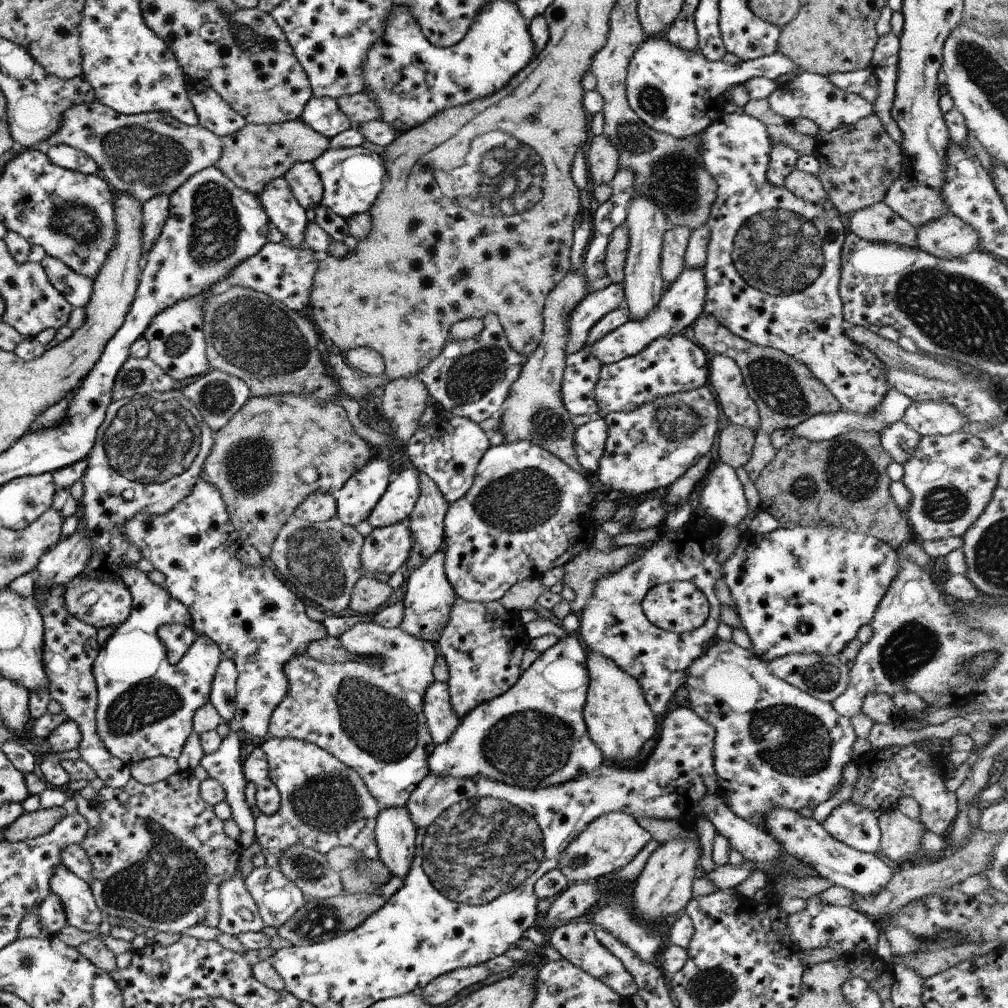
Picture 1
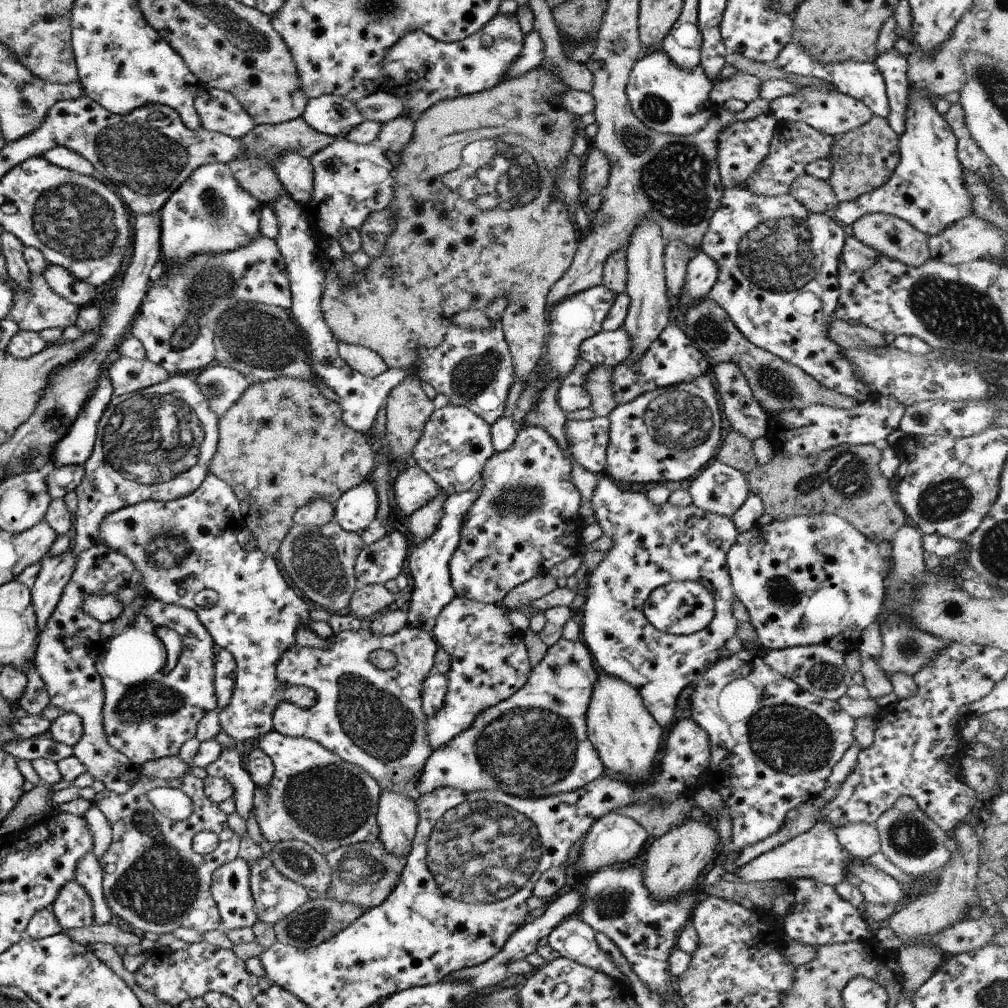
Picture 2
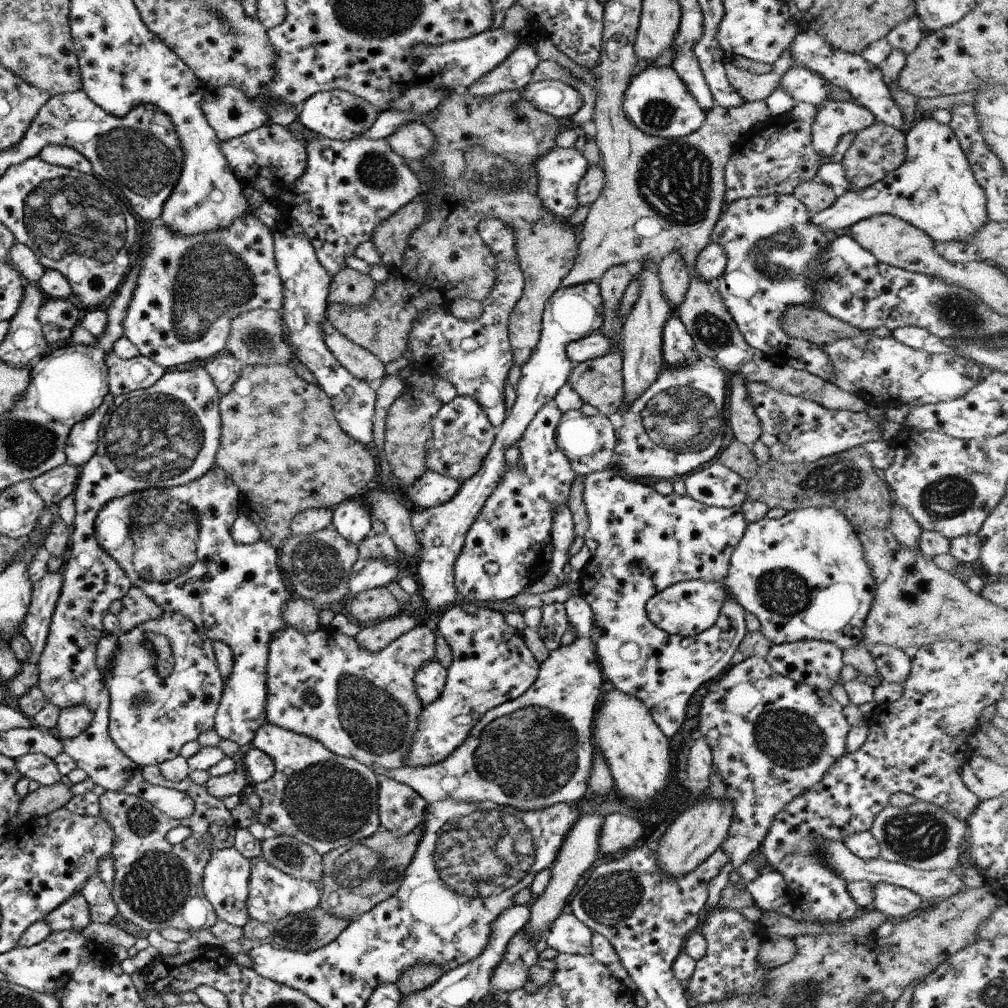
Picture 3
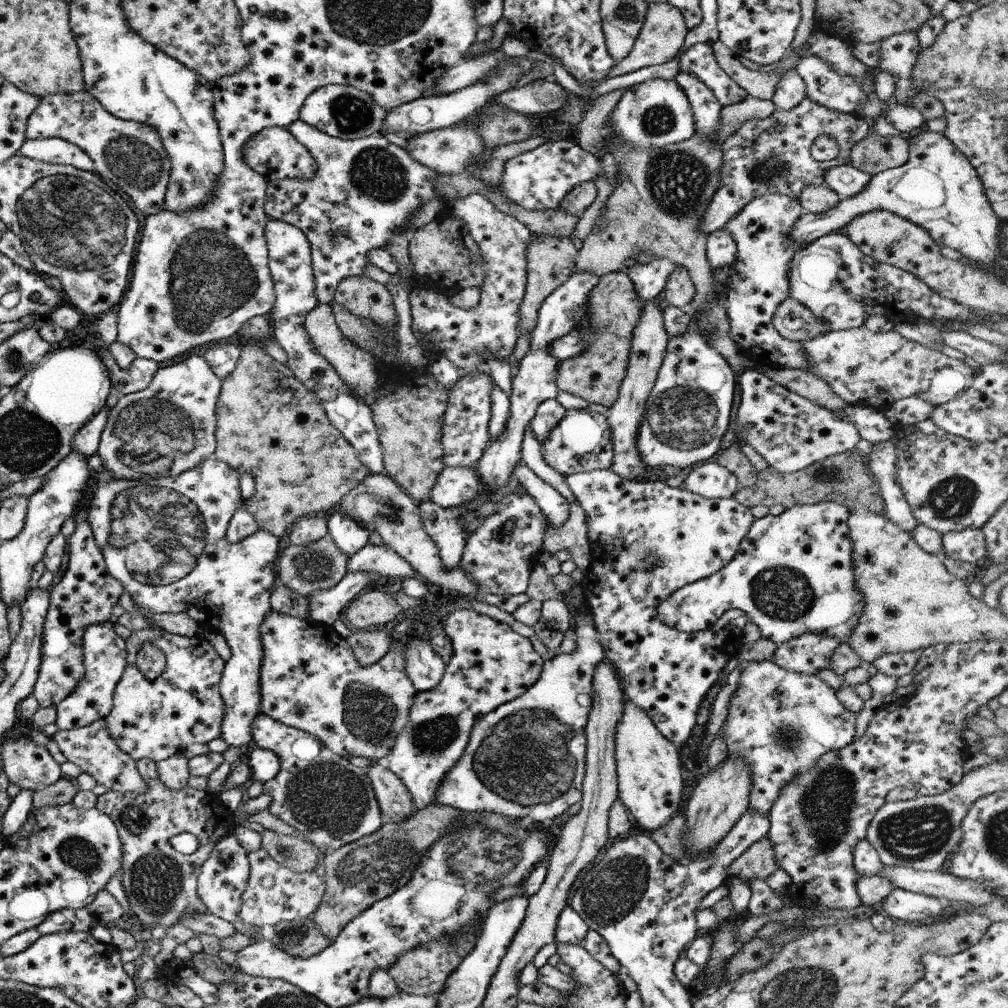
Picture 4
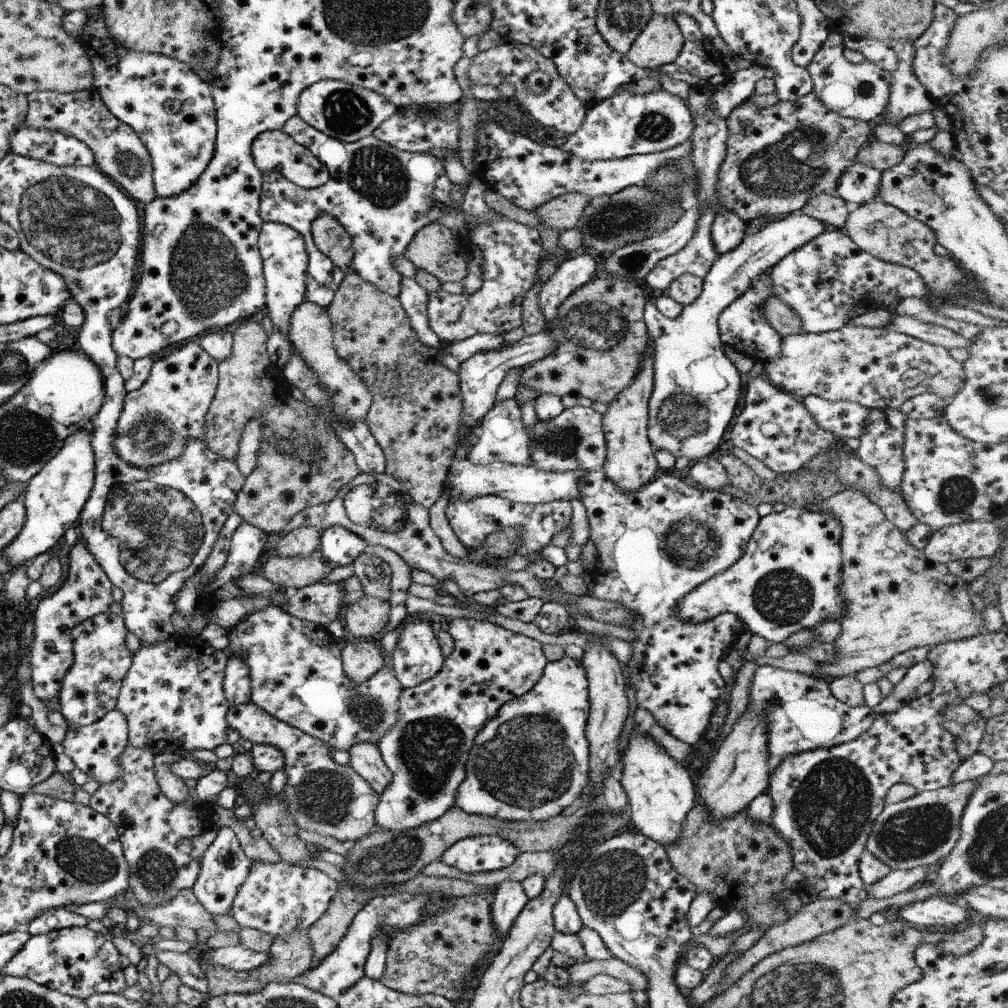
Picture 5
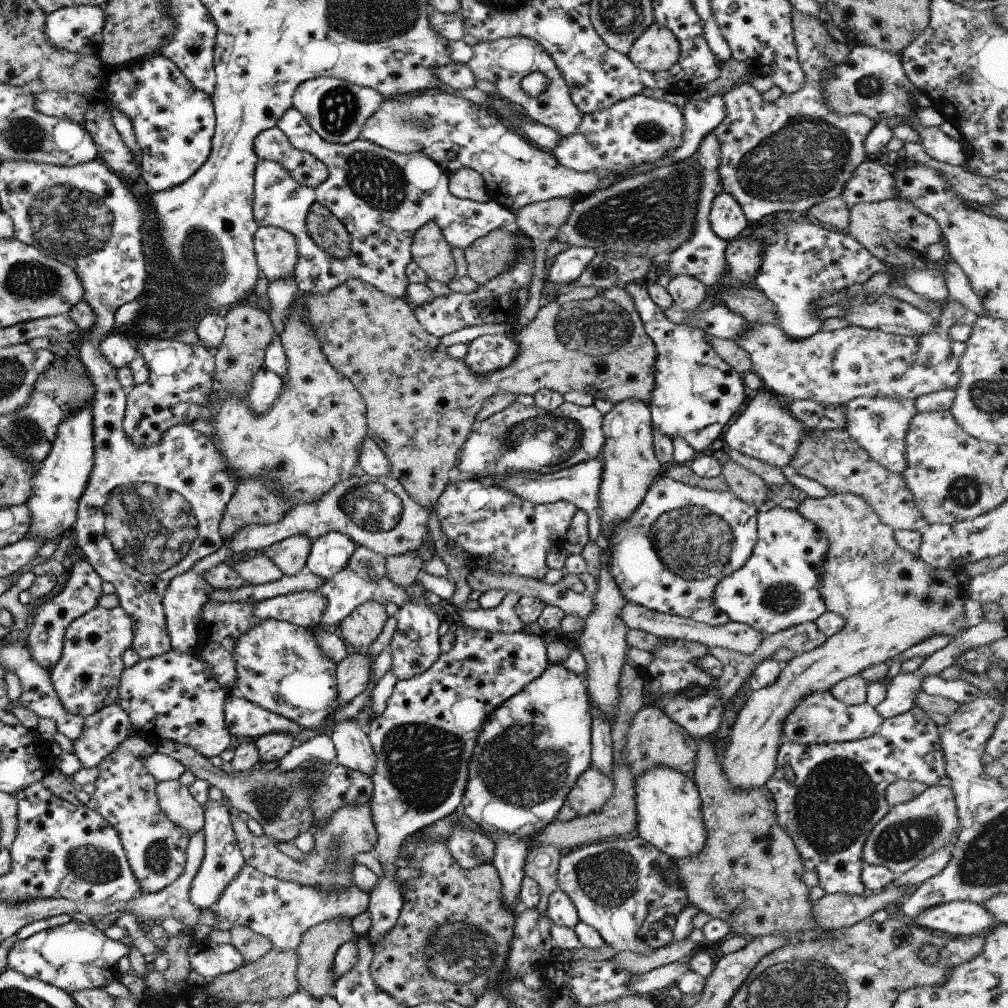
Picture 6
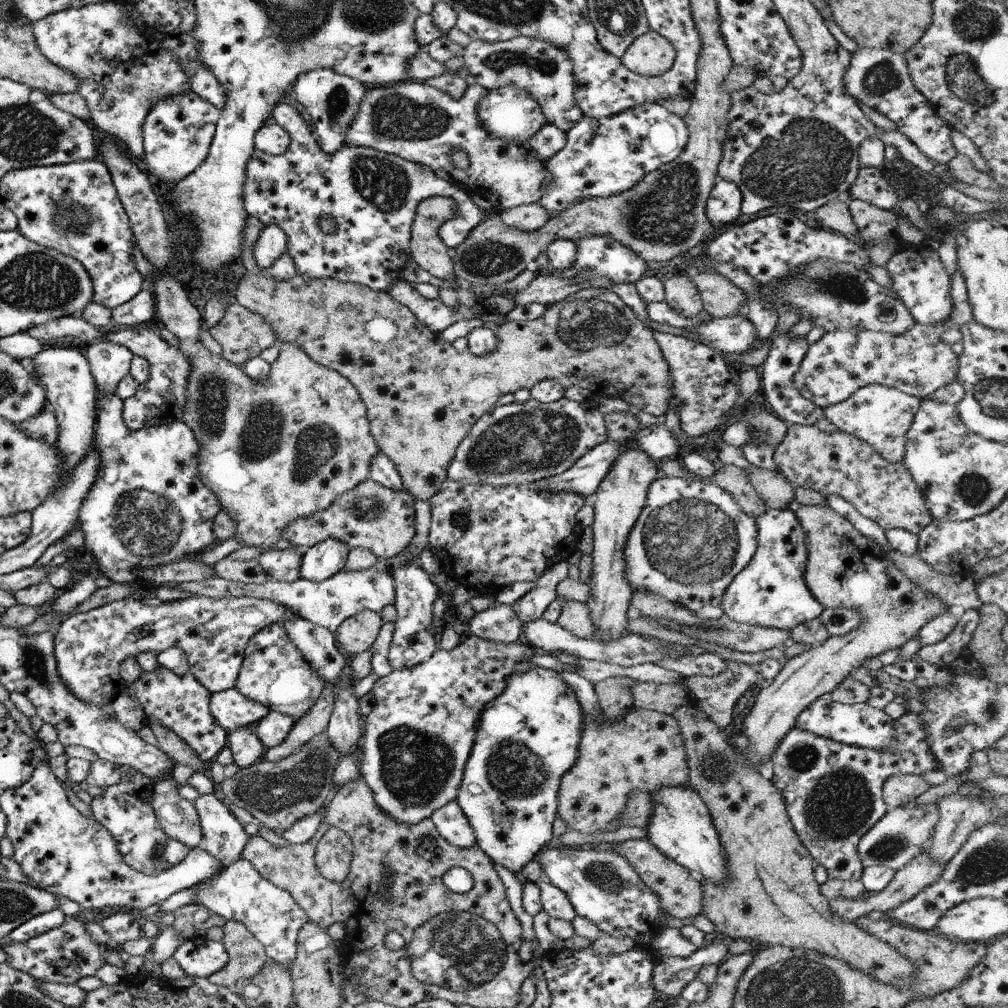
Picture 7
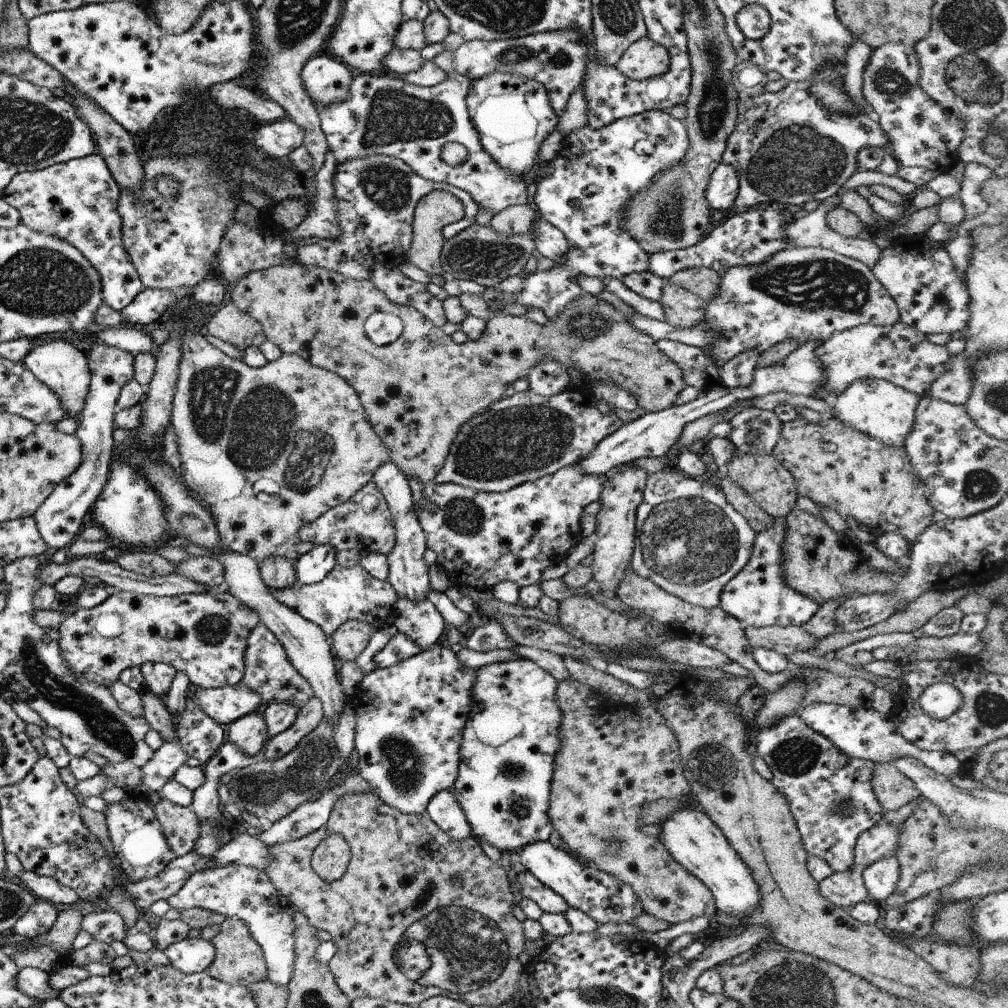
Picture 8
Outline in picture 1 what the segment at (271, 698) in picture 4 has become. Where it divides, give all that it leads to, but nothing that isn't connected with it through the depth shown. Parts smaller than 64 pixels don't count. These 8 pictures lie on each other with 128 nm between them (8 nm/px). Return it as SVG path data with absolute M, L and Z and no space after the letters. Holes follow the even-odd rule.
M374 622L355 624L350 630L344 632L339 639L341 640L343 647L350 654L354 654L354 656L364 655L367 658L378 657L381 660L380 664L367 664L366 662L362 662L360 658L358 658L358 660L348 660L348 662L343 663L328 664L318 662L307 654L294 657L290 662L287 662L284 665L289 689L287 695L281 700L281 703L276 705L274 712L270 717L269 736L281 739L290 737L291 739L305 740L306 742L311 742L312 744L323 748L326 752L329 752L338 760L341 760L346 766L357 770L361 779L364 781L368 792L378 801L380 810L390 807L404 807L414 788L416 788L418 783L429 773L429 756L432 754L436 745L427 725L427 720L423 711L423 702L427 688L435 681L435 678L433 677L433 666L439 655L438 648L431 642L410 636L400 627L386 628Z

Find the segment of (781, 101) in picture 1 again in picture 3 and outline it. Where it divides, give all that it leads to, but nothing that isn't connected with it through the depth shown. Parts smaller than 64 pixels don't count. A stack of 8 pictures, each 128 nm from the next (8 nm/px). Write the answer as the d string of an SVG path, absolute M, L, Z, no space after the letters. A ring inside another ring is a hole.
M826 99L815 107L817 111L812 123L812 147L822 157L833 153L841 136L857 133L877 121L870 110L854 101ZM793 194L792 195L768 195L767 197L750 197L747 199L738 199L730 204L724 206L717 223L714 225L710 240L712 243L721 245L722 248L727 252L727 265L725 274L720 278L714 280L712 284L716 286L718 292L721 294L722 300L728 309L728 312L732 315L734 322L737 324L738 330L741 335L745 338L745 341L756 350L763 352L766 357L778 365L790 365L796 370L808 371L810 374L820 377L822 380L834 383L835 380L835 368L831 363L830 357L825 354L824 349L817 344L810 342L809 340L799 339L796 337L788 336L788 333L784 332L783 326L781 325L781 319L783 314L790 308L796 305L804 306L816 306L814 304L813 297L815 296L815 290L813 289L813 282L811 281L811 266L809 263L814 261L819 253L823 253L825 248L838 237L835 232L825 231L822 227L815 225L811 221L809 210L798 200Z

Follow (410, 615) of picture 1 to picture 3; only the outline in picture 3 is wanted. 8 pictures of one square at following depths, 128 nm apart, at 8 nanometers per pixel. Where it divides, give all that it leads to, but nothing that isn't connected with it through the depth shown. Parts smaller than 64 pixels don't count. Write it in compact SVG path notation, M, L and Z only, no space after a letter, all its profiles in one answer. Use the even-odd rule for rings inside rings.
M589 282L558 288L545 304L538 344L521 368L522 375L515 390L517 394L515 403L498 428L495 441L480 470L465 480L458 492L444 504L421 510L414 509L411 525L417 542L420 543L416 566L418 580L420 579L418 586L430 613L455 604L461 598L454 584L454 563L463 547L466 533L484 506L484 501L492 494L504 471L508 469L505 450L516 445L538 411L555 398L555 394L569 379L576 364L568 358L566 352L568 343L599 331L604 321L605 310L598 283Z

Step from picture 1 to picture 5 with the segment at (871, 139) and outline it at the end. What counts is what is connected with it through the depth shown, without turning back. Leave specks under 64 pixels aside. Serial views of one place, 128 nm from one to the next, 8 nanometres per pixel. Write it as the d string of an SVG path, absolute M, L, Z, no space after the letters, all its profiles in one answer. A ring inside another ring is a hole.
M872 138L867 145L860 148L860 152L856 154L856 161L884 172L897 166L904 156L905 153L900 146L886 144L879 139Z

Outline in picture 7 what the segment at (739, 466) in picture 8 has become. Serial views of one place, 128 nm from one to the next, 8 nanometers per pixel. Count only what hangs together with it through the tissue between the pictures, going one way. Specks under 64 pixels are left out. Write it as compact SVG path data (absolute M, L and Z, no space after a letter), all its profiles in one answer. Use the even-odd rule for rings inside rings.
M754 468L745 470L768 509L785 509L794 498L794 486L780 471Z

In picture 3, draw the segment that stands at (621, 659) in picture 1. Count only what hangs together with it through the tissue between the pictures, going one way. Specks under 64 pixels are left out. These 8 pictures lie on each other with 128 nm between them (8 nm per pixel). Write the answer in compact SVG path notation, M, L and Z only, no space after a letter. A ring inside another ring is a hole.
M615 465L606 467L603 471L598 471L593 474L586 475L584 477L584 490L583 499L587 508L587 515L589 520L588 536L594 539L597 543L597 549L591 561L586 564L582 570L582 574L579 580L579 592L580 596L590 605L593 612L593 619L591 630L591 639L595 644L597 659L599 660L602 672L606 674L606 678L611 680L614 684L614 688L625 692L626 694L635 696L638 700L641 700L646 708L651 712L654 722L660 727L660 730L669 738L676 737L678 729L682 726L684 719L686 718L686 706L688 706L688 700L702 684L715 680L716 676L722 674L722 670L730 664L734 652L739 648L739 644L742 642L744 635L747 633L744 622L744 609L742 606L736 604L734 600L726 600L727 607L723 609L722 615L717 618L717 621L708 630L701 632L699 635L692 635L683 637L680 635L671 635L663 630L660 630L652 621L648 618L646 612L646 603L656 593L661 593L665 588L679 583L680 581L687 581L690 579L700 579L706 582L720 583L728 574L729 562L736 545L739 544L740 539L744 532L746 532L746 524L744 515L742 514L741 507L734 508L722 508L722 507L709 507L701 502L695 501L692 497L680 496L673 492L669 496L663 496L656 492L653 487L649 485L636 482L635 479L628 478L625 480L624 475L620 473L620 470Z

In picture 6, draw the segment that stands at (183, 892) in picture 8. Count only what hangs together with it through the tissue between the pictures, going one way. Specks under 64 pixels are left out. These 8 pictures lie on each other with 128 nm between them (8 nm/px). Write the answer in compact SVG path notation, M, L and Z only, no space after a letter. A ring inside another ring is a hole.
M245 864L211 909L233 925L246 925L259 935L269 938L273 947L294 950L299 947L303 934L310 927L337 916L352 919L368 911L369 893L358 889L355 884L335 889L301 885L293 880L264 874L252 865Z

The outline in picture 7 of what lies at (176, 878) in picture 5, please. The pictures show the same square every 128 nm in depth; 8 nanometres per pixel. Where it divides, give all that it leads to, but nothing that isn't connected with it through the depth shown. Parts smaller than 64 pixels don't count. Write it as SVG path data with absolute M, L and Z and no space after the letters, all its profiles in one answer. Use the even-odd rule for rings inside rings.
M114 766L125 773L125 777L116 784L103 787L102 794L96 795L89 805L93 817L111 832L124 862L134 870L150 876L157 875L182 862L191 849L183 842L170 838L163 831L152 803L146 795L146 785L149 785L146 776L132 767Z

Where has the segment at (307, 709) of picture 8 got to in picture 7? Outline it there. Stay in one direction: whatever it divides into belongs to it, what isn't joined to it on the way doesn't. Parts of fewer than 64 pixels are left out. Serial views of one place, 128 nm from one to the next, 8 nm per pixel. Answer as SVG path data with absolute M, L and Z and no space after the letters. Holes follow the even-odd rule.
M330 683L326 684L325 693L315 702L309 713L295 721L288 736L278 746L265 749L262 760L280 762L314 739L316 735L324 733L333 711L332 688Z

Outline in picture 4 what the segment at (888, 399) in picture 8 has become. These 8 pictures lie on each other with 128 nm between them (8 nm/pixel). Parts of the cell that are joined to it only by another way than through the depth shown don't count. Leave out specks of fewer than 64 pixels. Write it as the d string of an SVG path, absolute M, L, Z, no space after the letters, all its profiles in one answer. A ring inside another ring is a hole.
M895 436L885 443L876 443L873 451L866 456L872 476L878 480L884 501L885 517L897 524L903 531L912 534L919 522L914 518L908 502L896 482Z

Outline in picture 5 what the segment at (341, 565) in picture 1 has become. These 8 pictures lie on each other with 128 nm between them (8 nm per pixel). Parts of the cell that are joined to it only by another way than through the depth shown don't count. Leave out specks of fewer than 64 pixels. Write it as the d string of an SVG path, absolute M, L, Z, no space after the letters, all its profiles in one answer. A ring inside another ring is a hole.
M320 550L306 558L280 558L272 556L259 566L258 574L283 589L295 591L319 583L331 570Z

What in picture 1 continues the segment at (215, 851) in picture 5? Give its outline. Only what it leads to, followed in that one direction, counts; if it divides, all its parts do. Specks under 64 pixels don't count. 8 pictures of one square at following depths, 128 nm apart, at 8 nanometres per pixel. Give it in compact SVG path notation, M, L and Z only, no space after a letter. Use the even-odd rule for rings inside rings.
M236 874L224 880L219 888L220 918L218 928L222 933L238 936L240 933L260 933L265 924L260 916L258 907L245 885L245 878Z

